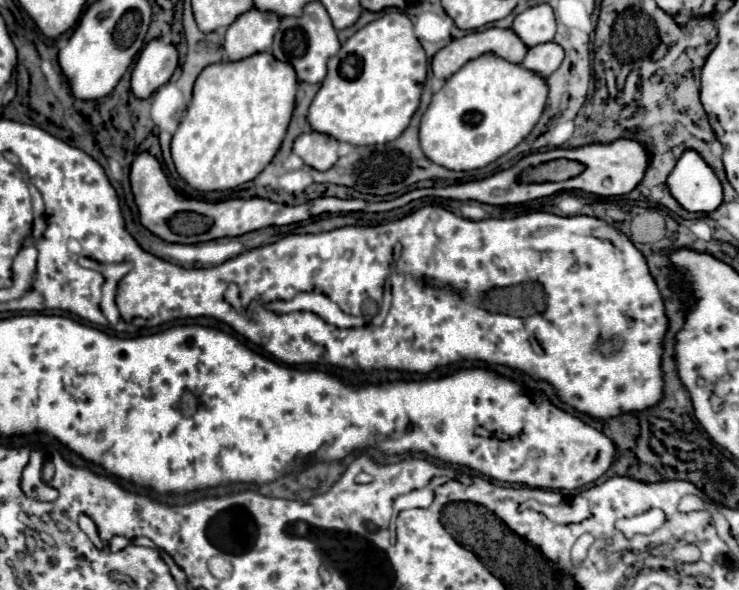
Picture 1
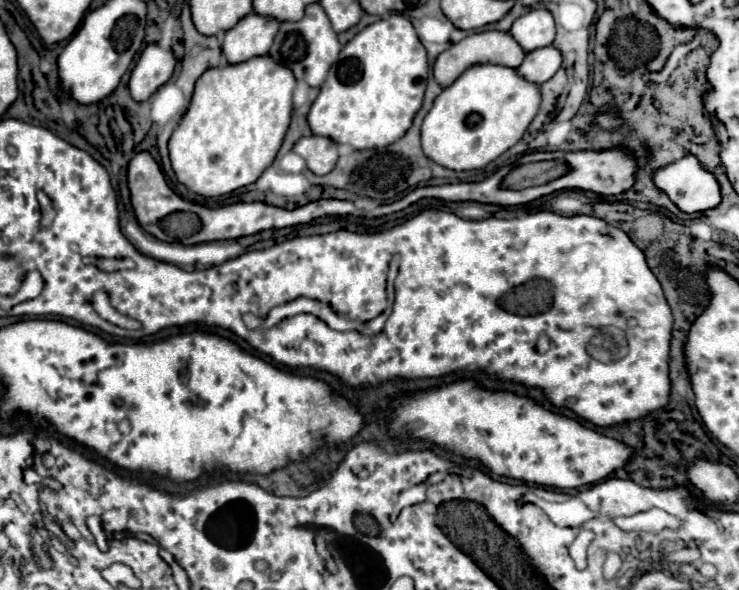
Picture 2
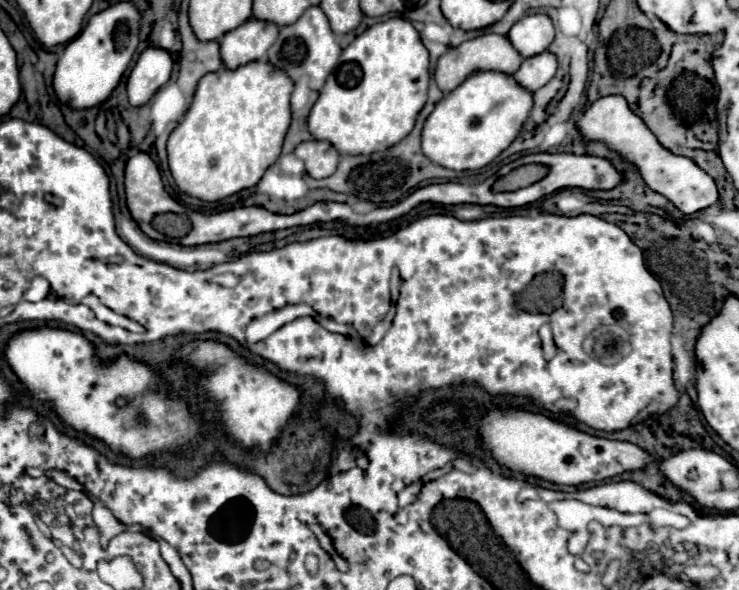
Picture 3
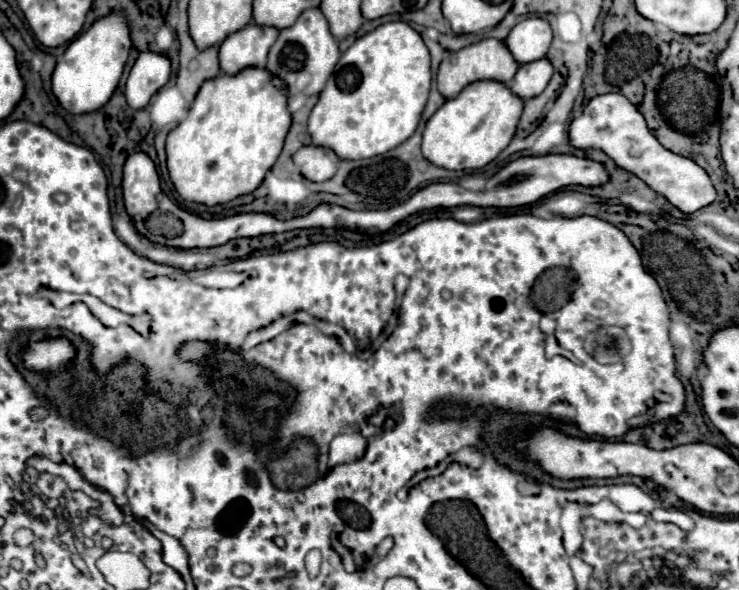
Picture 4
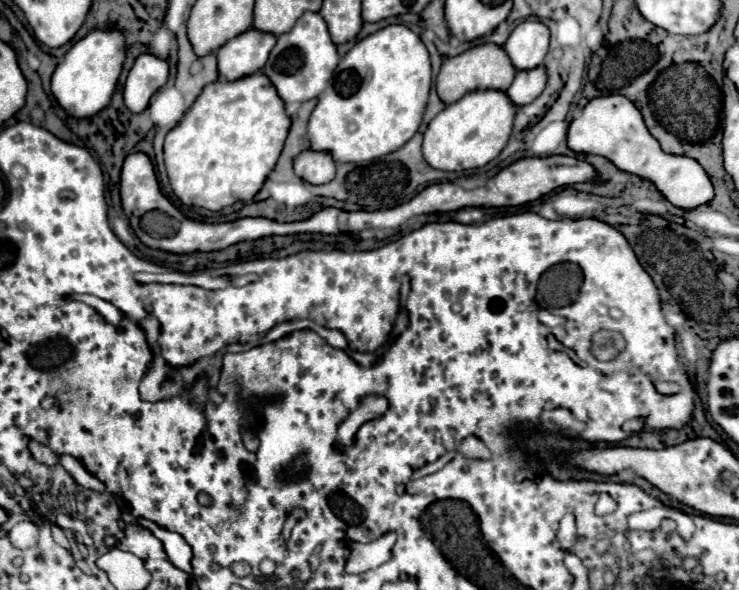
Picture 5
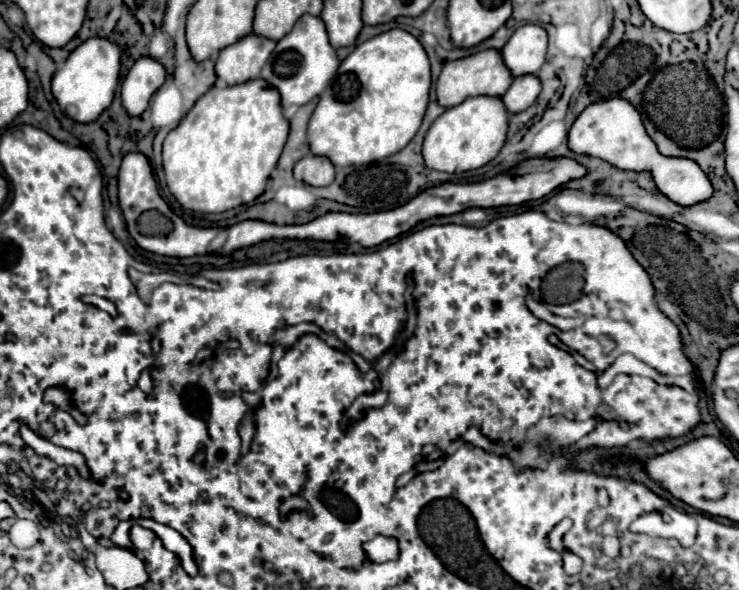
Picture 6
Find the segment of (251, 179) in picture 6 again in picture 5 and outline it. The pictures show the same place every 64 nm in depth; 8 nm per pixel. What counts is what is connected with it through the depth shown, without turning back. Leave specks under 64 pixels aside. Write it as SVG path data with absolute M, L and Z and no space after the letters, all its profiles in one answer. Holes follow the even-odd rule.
M262 72L258 74L250 74L250 76L244 76L244 78L238 78L234 82L230 80L216 80L208 86L204 86L204 90L200 92L200 96L196 98L196 102L192 104L192 108L186 112L186 116L182 118L182 122L172 128L166 136L166 142L164 142L164 162L166 162L166 172L168 172L168 180L170 180L170 186L174 190L174 194L186 204L186 206L198 206L198 208L206 208L206 210L220 210L224 206L230 206L238 200L250 200L264 184L266 176L270 174L270 170L274 168L280 152L282 152L282 146L284 146L284 140L286 140L286 134L288 134L288 128L290 128L290 116L286 114L284 110L284 102L280 100L274 84L268 80L268 76L264 76Z

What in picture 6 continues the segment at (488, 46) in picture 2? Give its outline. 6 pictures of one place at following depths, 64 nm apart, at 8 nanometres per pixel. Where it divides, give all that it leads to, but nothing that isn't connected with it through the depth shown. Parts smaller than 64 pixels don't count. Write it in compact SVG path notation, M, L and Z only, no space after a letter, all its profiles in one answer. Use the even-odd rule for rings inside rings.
M486 48L486 50L480 50L480 52L470 54L466 58L444 62L440 78L436 82L438 104L444 106L444 108L452 108L452 106L464 102L470 96L480 96L480 94L484 94L484 96L504 96L504 92L510 88L512 80L514 80L514 76L510 74L508 66L504 64L502 54L494 48Z

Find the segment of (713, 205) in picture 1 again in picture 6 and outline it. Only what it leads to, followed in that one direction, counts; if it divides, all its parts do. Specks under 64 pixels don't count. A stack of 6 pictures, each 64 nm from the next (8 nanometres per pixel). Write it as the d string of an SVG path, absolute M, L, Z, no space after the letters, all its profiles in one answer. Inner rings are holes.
M608 98L586 106L570 128L570 150L580 154L596 154L596 158L602 158L620 170L650 172L658 190L680 206L694 206L714 194L708 176L694 160L666 158L658 152L654 140L644 130L640 112L636 112L636 108L632 108L632 104L624 98Z

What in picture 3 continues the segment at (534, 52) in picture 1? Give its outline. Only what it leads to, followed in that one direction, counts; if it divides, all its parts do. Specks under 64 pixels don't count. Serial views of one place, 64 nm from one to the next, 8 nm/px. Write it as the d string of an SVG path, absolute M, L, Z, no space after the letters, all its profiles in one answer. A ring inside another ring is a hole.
M540 52L536 56L524 58L522 66L518 68L518 72L514 74L516 82L532 92L536 92L538 88L542 88L558 70L558 60L552 52Z

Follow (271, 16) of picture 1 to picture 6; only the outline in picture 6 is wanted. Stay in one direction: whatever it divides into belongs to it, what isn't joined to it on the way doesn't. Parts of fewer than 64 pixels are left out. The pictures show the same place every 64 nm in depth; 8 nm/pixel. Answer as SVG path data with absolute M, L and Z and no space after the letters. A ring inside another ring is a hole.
M254 32L240 38L238 42L220 50L216 58L218 78L222 78L228 86L258 78L260 68L266 64L274 46L274 40L258 36Z

